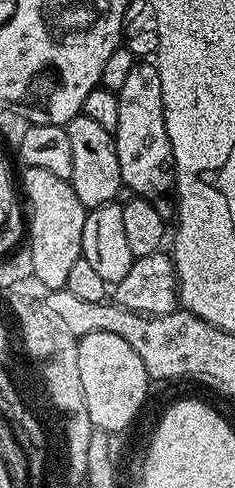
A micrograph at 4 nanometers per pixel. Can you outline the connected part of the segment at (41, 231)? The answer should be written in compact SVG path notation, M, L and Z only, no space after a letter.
M26 167L23 174L23 194L27 197L27 218L31 223L27 230L31 233L29 247L33 256L34 281L39 281L44 286L44 291L64 289L69 280L69 272L73 264L77 264L83 252L81 244L81 232L85 232L85 220L88 209L77 200L77 192L73 192L70 181L61 176L53 176L53 172L45 172L45 168Z

